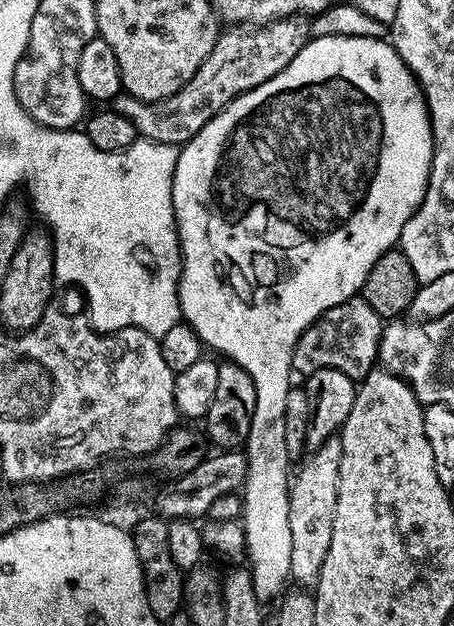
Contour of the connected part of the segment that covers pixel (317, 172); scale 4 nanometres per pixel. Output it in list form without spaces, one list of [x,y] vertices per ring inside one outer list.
[[[328,35],[327,37],[319,37],[318,39],[310,38],[307,45],[303,45],[303,49],[299,49],[299,53],[295,53],[295,57],[291,61],[291,65],[287,65],[287,69],[283,69],[279,73],[275,73],[275,77],[271,77],[271,81],[263,81],[263,85],[259,85],[255,89],[251,89],[247,93],[243,93],[239,97],[232,99],[227,106],[215,117],[211,117],[211,121],[207,121],[207,125],[203,125],[203,129],[199,129],[199,133],[195,137],[191,137],[188,143],[184,144],[177,152],[177,164],[175,165],[175,173],[173,174],[173,212],[175,213],[175,221],[177,222],[177,239],[181,242],[181,280],[177,286],[179,293],[179,305],[181,306],[181,319],[189,324],[189,328],[193,330],[202,344],[206,348],[209,347],[213,351],[218,351],[219,354],[225,355],[224,357],[230,363],[237,363],[249,374],[251,381],[255,381],[255,413],[249,425],[249,436],[244,445],[244,453],[249,459],[247,463],[247,477],[245,478],[245,485],[243,488],[243,506],[241,508],[240,522],[245,523],[245,536],[243,542],[245,545],[245,554],[247,556],[247,569],[253,578],[255,585],[255,593],[257,598],[262,601],[268,599],[276,600],[278,596],[286,590],[290,582],[291,576],[289,570],[291,569],[291,525],[287,521],[287,509],[289,508],[289,485],[291,482],[291,460],[287,453],[287,440],[283,437],[283,413],[287,409],[287,393],[291,386],[291,380],[294,378],[295,372],[293,369],[293,350],[299,341],[301,334],[318,319],[319,316],[327,309],[331,309],[335,305],[339,305],[343,301],[354,298],[360,292],[361,286],[367,281],[367,273],[371,273],[371,265],[375,265],[375,261],[379,261],[379,257],[383,257],[383,253],[394,250],[398,246],[401,234],[403,233],[403,225],[407,225],[407,221],[419,209],[419,205],[425,196],[425,190],[429,184],[429,174],[431,173],[431,161],[433,160],[433,134],[431,133],[431,121],[429,120],[429,107],[425,103],[425,94],[421,92],[421,85],[417,82],[417,78],[411,73],[411,69],[407,69],[407,65],[403,61],[403,57],[399,57],[399,53],[393,47],[392,42],[385,39],[372,39],[371,37],[343,37],[342,35]]]

